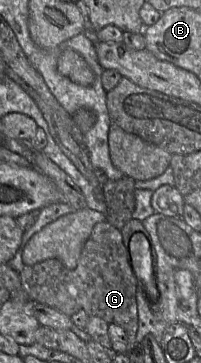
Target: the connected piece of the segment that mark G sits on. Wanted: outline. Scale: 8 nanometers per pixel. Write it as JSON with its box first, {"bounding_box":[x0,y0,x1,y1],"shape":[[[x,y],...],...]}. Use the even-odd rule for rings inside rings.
{"bounding_box":[19,220,138,343],"shape":[[[107,220],[99,222],[93,227],[90,237],[85,242],[75,269],[67,269],[56,258],[47,259],[34,265],[25,265],[19,272],[22,290],[30,300],[52,307],[69,317],[84,310],[89,316],[100,317],[108,324],[117,324],[126,331],[128,342],[135,343],[138,329],[136,303],[138,281],[130,265],[128,249],[122,240],[120,230]]]}

